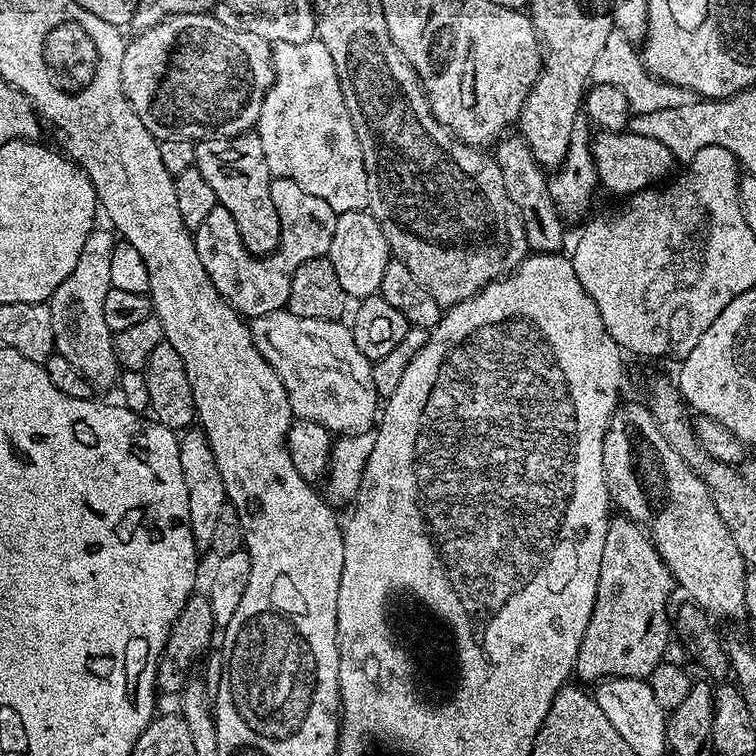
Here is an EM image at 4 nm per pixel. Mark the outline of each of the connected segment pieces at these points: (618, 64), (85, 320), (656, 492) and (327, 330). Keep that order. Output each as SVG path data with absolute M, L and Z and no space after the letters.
M613 30L606 38L602 51L594 60L593 69L589 79L595 84L612 85L618 89L628 100L629 109L640 115L653 113L654 110L669 109L671 107L690 106L699 100L696 91L689 88L667 84L663 80L657 80L649 74L643 64L641 55L634 50L633 41L625 38L622 33Z
M93 227L86 243L82 245L82 254L78 254L74 270L66 274L66 282L62 282L62 286L54 290L52 299L47 301L54 318L55 355L66 358L66 362L70 362L93 389L108 388L111 384L113 387L118 380L118 365L112 345L114 334L110 326L106 326L102 311L106 294L113 288L110 282L110 261L118 240L111 227L103 227Z
M621 403L617 407L604 435L602 458L609 501L615 507L617 504L620 507L619 511L629 520L642 526L652 540L652 545L672 571L672 579L678 585L679 591L681 588L691 603L713 617L743 617L746 606L746 578L750 569L744 563L737 543L731 537L730 530L726 528L726 523L719 517L710 489L704 484L699 473L683 460L682 454L678 454L673 446L670 446L670 442L659 428L659 423L652 417L647 403Z
M287 310L253 316L250 320L254 346L274 366L274 374L282 378L282 386L288 395L293 417L326 426L333 434L357 436L360 432L372 432L378 420L378 397L374 390L372 361L367 360L354 342L351 327L340 320L298 318Z

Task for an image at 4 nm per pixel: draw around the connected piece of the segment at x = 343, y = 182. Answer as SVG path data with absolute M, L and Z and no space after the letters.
M318 38L306 42L286 42L273 47L272 61L276 77L262 102L262 114L255 126L255 131L262 138L266 166L273 177L298 182L302 190L322 198L322 202L328 203L338 214L350 210L365 211L368 207L368 187L362 146L358 146L358 134L354 130L354 122L350 122L350 110L346 110L338 70L334 70L330 50L326 50Z

